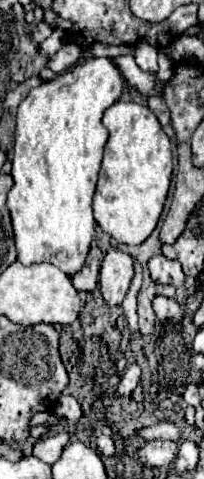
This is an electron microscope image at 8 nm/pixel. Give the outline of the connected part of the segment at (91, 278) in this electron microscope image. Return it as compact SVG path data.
M90 249L84 269L80 273L76 273L76 277L72 277L72 285L78 291L92 291L96 287L98 273L100 273L100 259L102 259L100 249Z

